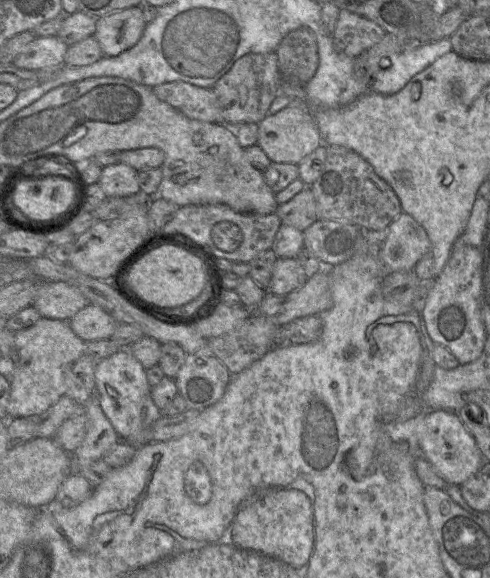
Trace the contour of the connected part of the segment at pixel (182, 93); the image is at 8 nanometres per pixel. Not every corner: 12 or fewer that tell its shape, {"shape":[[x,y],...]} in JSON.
{"shape":[[176,81],[151,87],[186,117],[223,124],[213,88]]}

